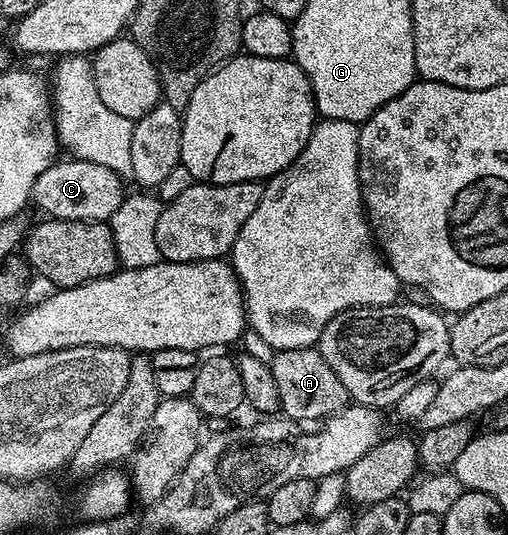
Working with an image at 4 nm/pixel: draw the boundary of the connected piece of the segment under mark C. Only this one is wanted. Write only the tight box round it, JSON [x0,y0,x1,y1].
[32,160,124,222]

